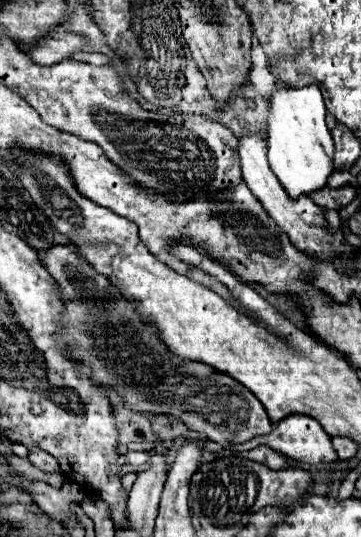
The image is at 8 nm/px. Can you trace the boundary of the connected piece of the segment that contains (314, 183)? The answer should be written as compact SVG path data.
M311 84L305 88L277 88L271 98L269 108L269 164L289 198L297 200L299 196L309 196L327 186L329 176L333 174L333 154L335 144L325 122L325 104L321 90Z

